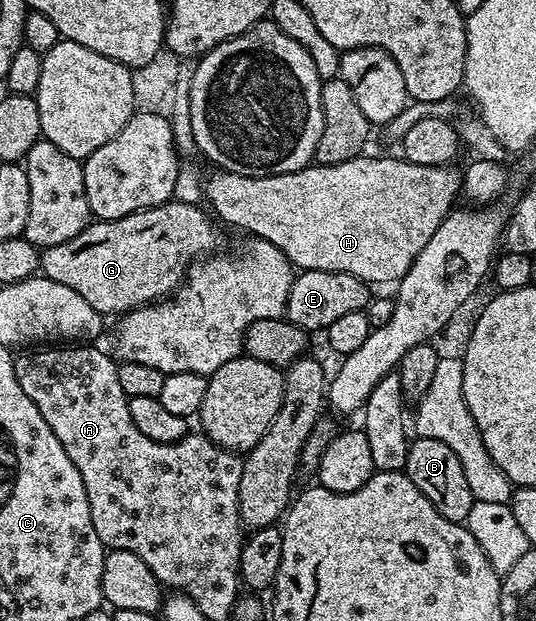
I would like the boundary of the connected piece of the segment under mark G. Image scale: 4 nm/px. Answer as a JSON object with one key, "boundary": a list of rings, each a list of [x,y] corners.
{"boundary":[[[177,201],[121,219],[92,221],[78,237],[43,248],[39,252],[39,270],[43,278],[74,289],[101,316],[116,317],[135,307],[169,298],[185,282],[193,262],[213,250],[216,231],[211,222],[203,206]]]}

